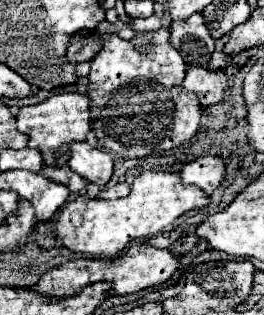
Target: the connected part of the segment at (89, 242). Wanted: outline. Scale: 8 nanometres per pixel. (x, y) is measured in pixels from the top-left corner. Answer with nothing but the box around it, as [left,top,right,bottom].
[56,172,210,258]

